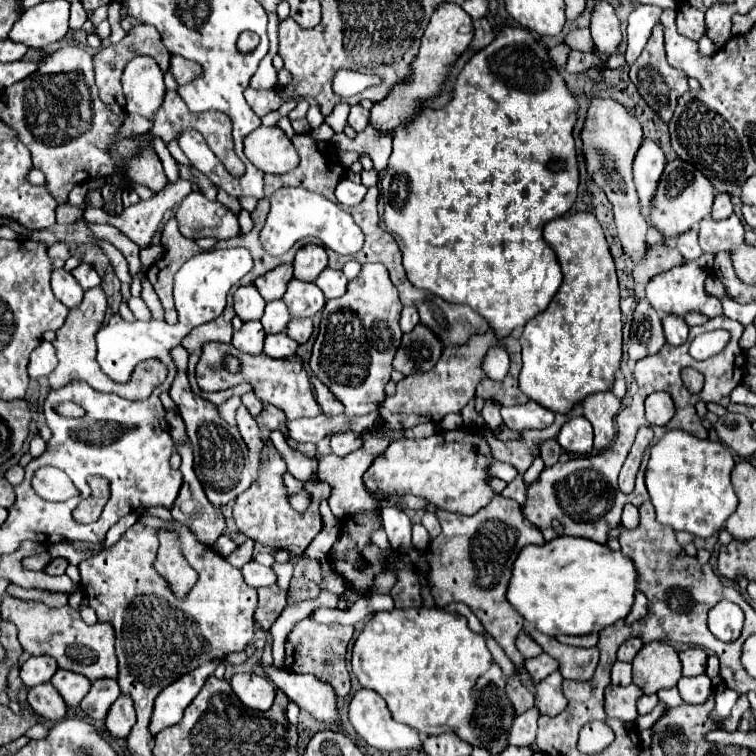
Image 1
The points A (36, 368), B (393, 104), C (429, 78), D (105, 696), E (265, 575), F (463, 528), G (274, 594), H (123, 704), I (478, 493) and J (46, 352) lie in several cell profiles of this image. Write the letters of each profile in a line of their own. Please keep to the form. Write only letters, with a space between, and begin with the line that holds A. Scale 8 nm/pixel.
A J
B C
D
E
F
G
H
I

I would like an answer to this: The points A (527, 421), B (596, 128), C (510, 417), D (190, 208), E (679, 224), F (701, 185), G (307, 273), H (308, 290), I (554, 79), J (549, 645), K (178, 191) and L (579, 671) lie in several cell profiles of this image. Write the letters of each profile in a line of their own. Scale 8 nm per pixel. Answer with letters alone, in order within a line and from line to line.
A C
B
D
E F
G
H
I
J L
K

